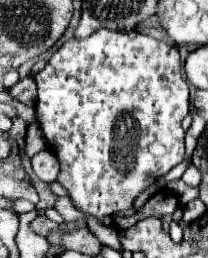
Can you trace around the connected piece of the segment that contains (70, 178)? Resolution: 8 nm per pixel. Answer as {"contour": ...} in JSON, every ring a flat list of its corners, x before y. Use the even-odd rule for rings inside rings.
{"contour":[[99,29,93,35,85,37,85,39,71,39,67,41,63,47,59,47,55,51,55,55,49,59,49,63,45,65,43,71,39,71,35,75,37,81,37,89,39,89,39,97,37,97,37,121,39,127,43,129,49,147,53,145,53,151,59,159,61,165,61,173,59,173,59,183,69,191,69,197,73,199,75,207,93,215,93,217,103,217,103,215,113,215,119,211,125,211,131,207,133,199,147,189,149,185,155,183,157,177,169,173,175,165,179,165,183,161,185,155,185,145,183,145,183,137,185,131,181,127,183,117,189,113,189,83,183,75,183,65,181,65,181,57,179,51,163,41,157,41,153,37,147,37,143,33,137,31,111,31,111,29]]}

